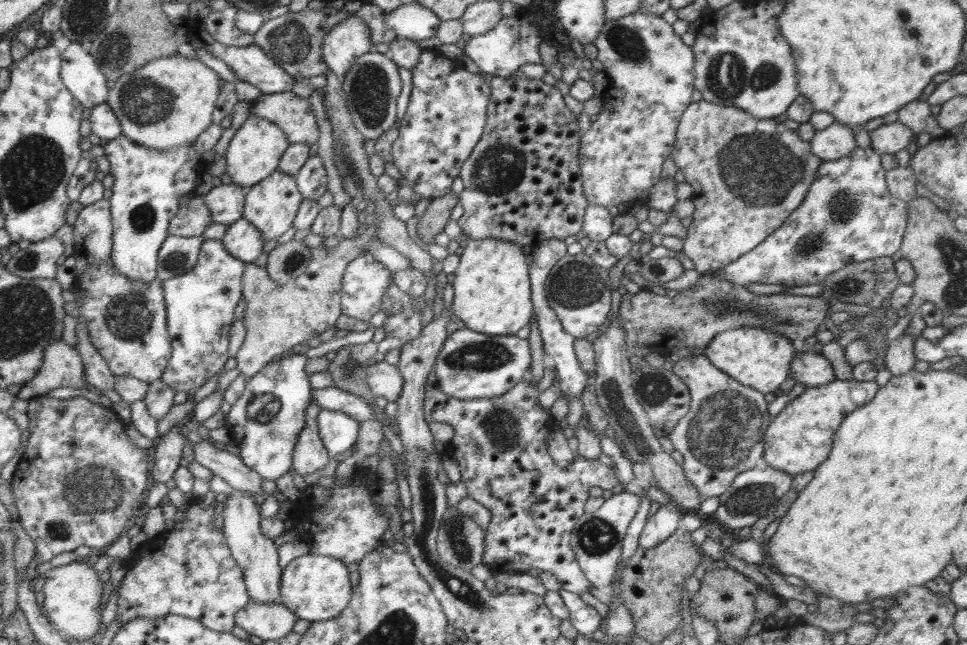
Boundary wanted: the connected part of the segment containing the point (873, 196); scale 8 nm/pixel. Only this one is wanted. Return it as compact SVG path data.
M856 147L856 150L850 154L850 156L844 156L838 160L822 161L820 164L820 170L818 170L818 176L812 181L812 186L806 194L803 204L796 208L792 213L788 215L788 218L777 228L770 236L767 236L759 245L756 245L750 252L740 255L738 260L733 261L728 266L724 267L714 275L714 278L720 280L730 281L739 285L754 284L759 282L760 284L780 284L780 286L804 286L809 284L821 284L824 279L828 278L830 274L836 272L847 265L852 263L860 263L871 259L879 258L880 256L892 256L897 250L900 250L901 242L906 232L908 210L906 210L906 202L900 200L899 197L894 197L892 193L888 191L887 182L885 181L885 171L881 164L881 156L872 147L861 148Z

